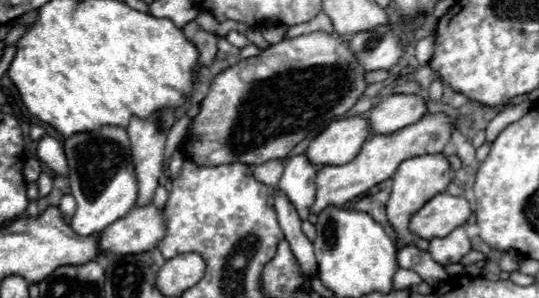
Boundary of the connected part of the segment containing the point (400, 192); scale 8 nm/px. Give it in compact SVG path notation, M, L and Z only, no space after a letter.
M434 153L434 155L420 155L420 157L410 157L408 161L402 161L398 171L394 173L394 183L392 183L392 193L386 205L388 221L398 233L398 245L412 243L414 235L408 231L408 221L410 217L424 205L428 203L434 195L444 193L450 181L454 179L454 171L450 169L450 161L444 153Z

